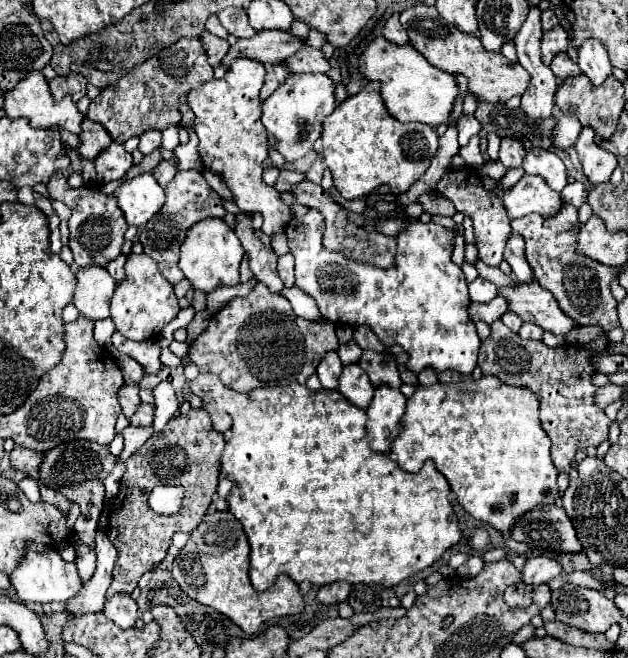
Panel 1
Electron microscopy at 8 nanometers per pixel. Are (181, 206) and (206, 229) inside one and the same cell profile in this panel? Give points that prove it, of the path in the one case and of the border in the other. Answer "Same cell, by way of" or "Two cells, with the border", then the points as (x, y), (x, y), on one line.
Two cells, with the border (185, 278), (184, 272), (179, 268), (178, 263), (180, 247), (185, 241), (189, 228), (198, 224), (201, 220), (209, 218), (224, 219)

